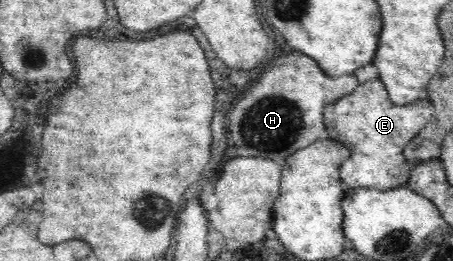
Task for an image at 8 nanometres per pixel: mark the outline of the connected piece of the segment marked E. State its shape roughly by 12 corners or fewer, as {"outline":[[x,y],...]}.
{"outline":[[378,79],[324,106],[352,189],[406,186],[403,151],[432,117],[398,106]]}

